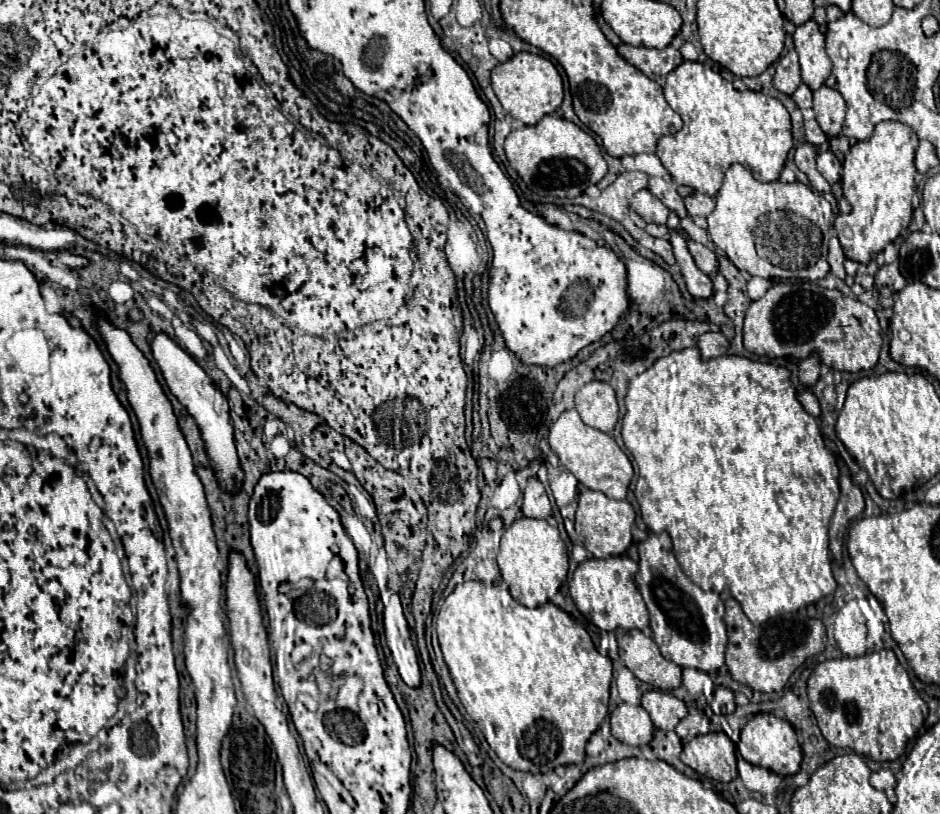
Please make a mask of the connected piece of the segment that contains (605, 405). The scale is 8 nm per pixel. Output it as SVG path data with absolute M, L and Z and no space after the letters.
M592 380L576 392L574 408L584 424L602 432L610 432L618 422L616 394L610 384L600 380Z

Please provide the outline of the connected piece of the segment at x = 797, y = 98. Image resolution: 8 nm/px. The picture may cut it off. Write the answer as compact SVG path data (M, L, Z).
M800 84L796 88L796 92L792 94L792 100L800 106L800 108L810 108L812 106L812 90L806 84Z

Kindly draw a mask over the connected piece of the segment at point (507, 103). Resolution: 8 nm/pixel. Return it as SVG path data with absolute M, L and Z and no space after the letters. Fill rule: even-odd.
M528 52L514 54L508 62L498 64L492 70L492 88L508 114L530 126L542 116L556 112L564 98L564 82L556 66L548 58Z

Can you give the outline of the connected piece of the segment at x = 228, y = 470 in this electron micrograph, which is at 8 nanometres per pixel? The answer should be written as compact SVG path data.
M158 332L152 338L150 348L152 348L154 360L158 362L158 368L164 376L170 392L194 416L194 420L202 432L202 438L206 442L206 452L210 456L210 460L216 464L218 482L224 486L226 492L238 492L244 474L238 466L238 456L236 456L236 446L234 446L234 430L232 430L230 414L228 414L228 400L222 396L222 402L218 402L220 400L218 386L212 382L210 376L206 376L202 366L186 350L182 350L166 332Z

